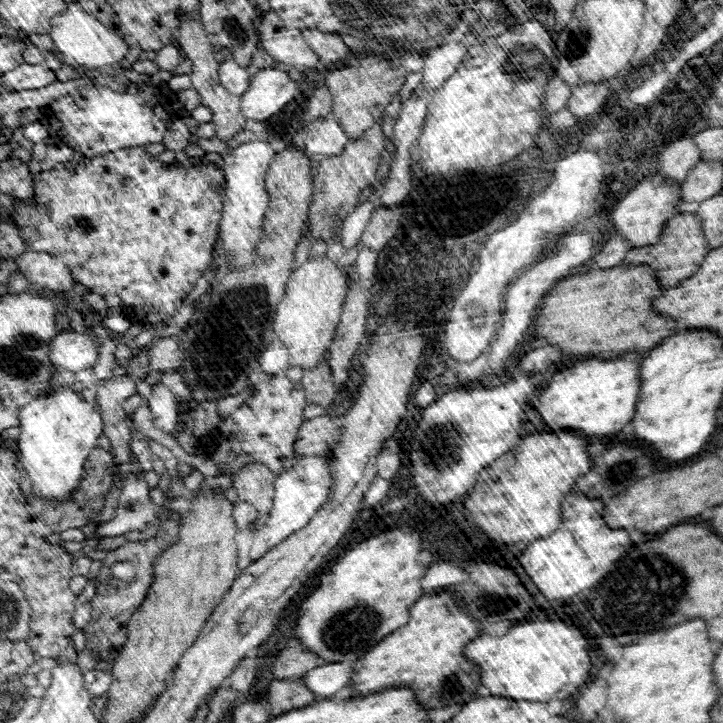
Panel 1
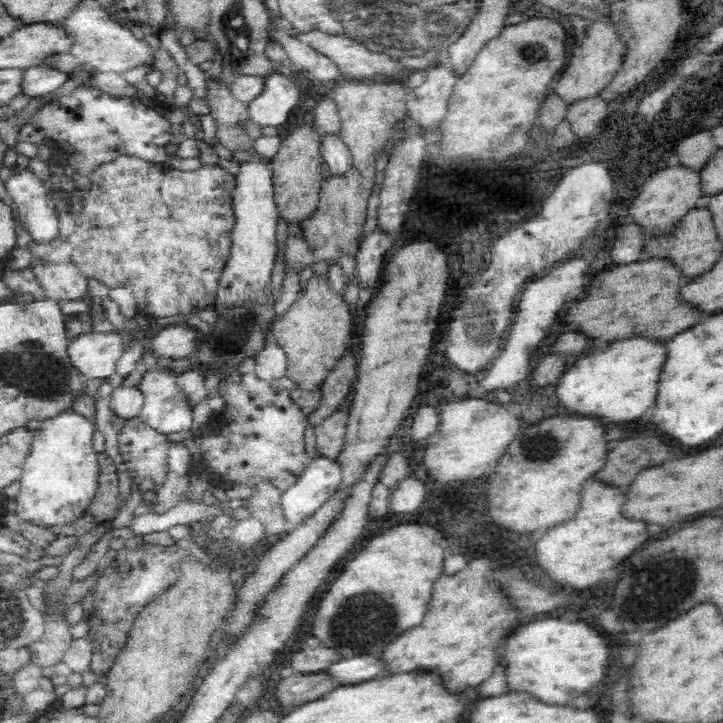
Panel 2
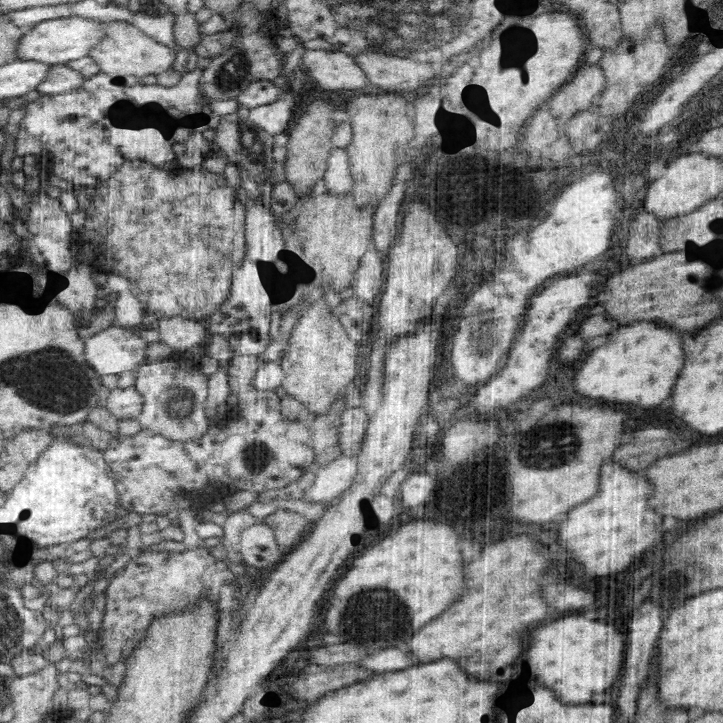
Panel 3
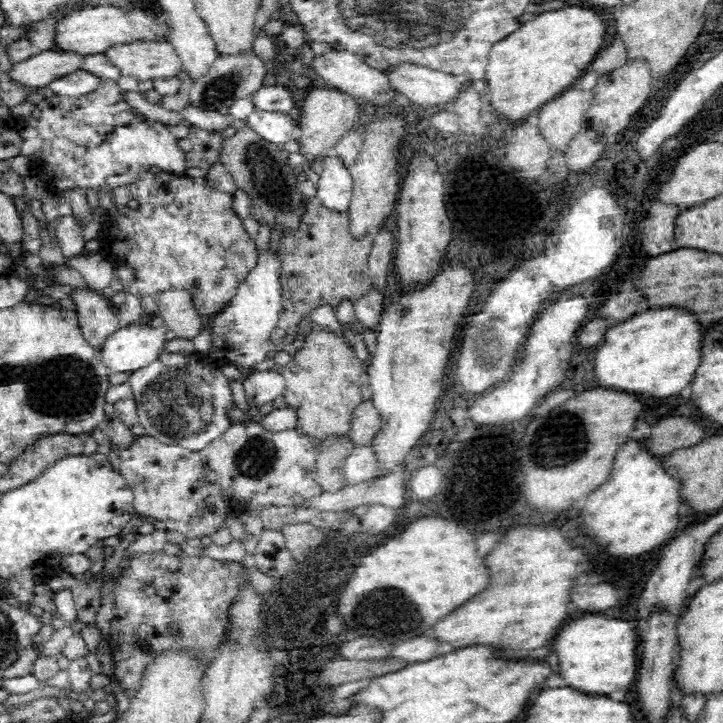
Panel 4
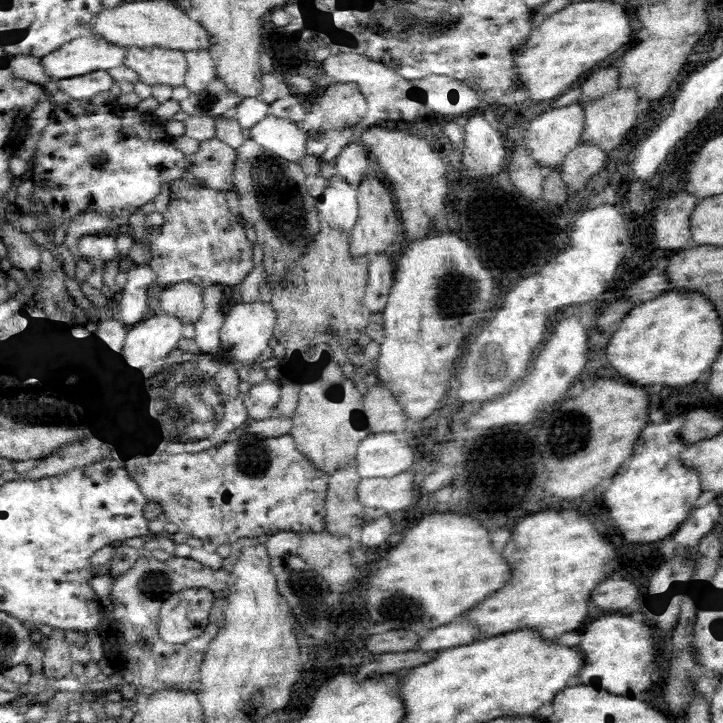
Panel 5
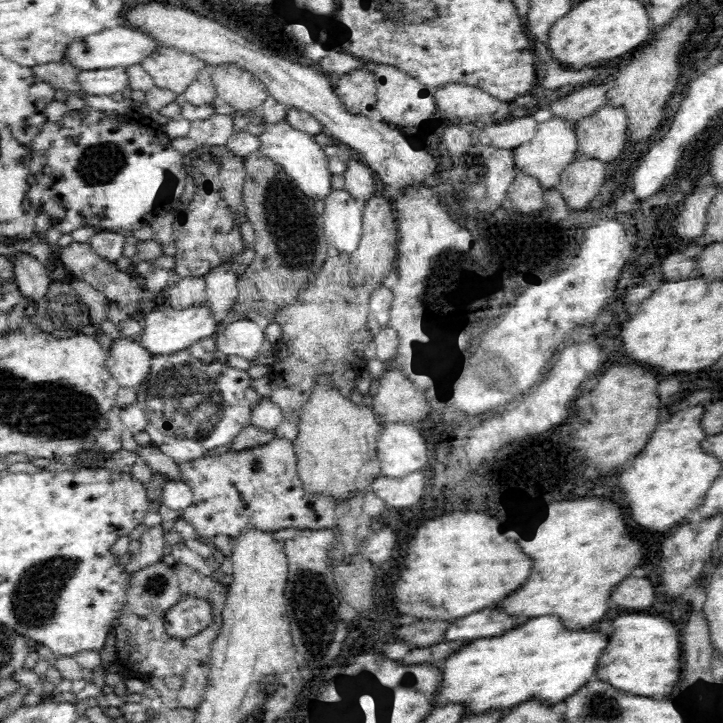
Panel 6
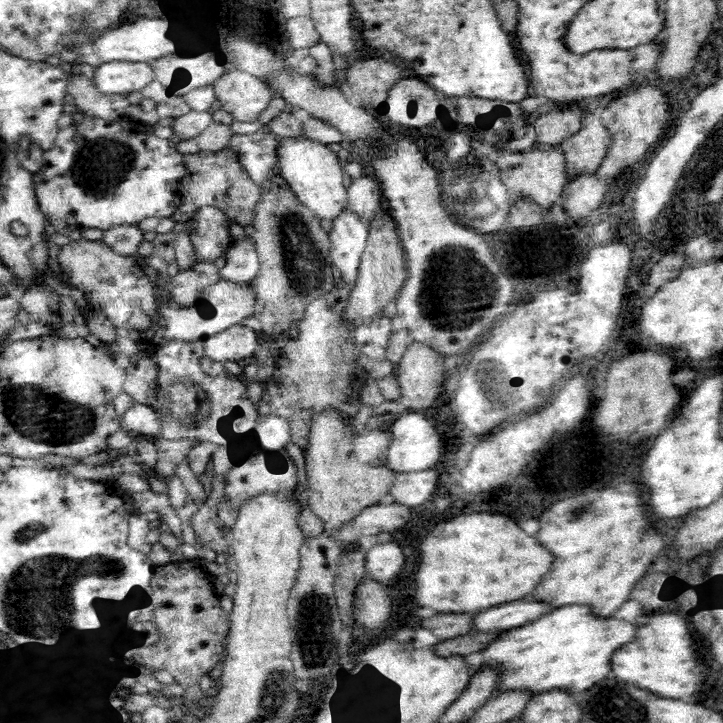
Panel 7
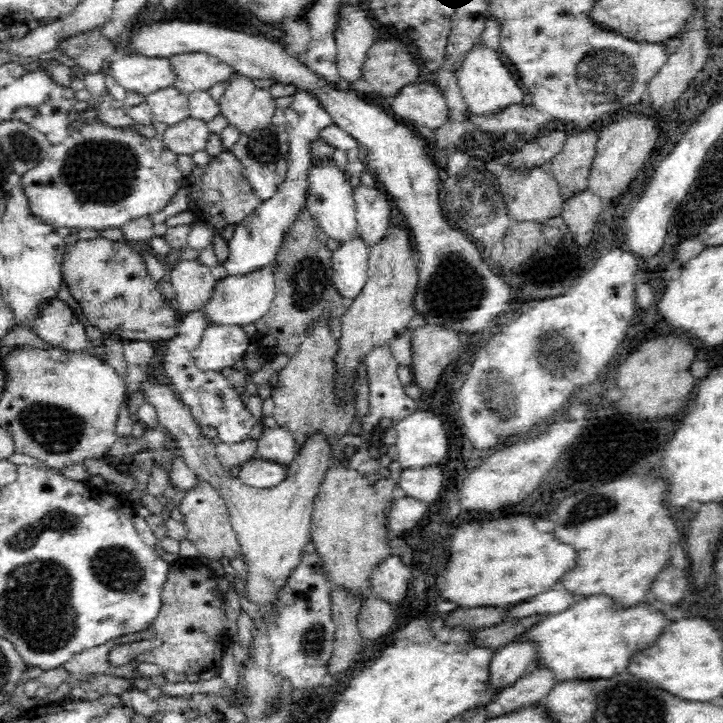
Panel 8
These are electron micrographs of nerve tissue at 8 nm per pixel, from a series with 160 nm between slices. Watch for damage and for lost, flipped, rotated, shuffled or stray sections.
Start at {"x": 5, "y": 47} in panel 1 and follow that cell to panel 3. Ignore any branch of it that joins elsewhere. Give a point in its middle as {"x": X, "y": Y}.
{"x": 54, "y": 42}

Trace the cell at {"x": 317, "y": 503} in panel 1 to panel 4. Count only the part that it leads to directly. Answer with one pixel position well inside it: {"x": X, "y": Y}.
{"x": 361, "y": 465}

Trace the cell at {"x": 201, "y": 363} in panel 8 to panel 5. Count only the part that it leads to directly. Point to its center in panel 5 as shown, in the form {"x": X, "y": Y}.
{"x": 249, "y": 329}

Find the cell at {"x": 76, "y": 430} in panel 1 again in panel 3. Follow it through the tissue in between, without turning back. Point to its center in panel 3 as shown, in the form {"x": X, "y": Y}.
{"x": 70, "y": 493}

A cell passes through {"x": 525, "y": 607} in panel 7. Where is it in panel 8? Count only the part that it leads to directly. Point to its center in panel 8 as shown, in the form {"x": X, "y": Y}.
{"x": 555, "y": 601}

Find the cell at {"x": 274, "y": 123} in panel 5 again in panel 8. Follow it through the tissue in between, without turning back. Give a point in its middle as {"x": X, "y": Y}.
{"x": 329, "y": 197}

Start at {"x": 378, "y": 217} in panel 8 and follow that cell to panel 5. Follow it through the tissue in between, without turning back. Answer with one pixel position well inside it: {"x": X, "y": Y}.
{"x": 352, "y": 163}

